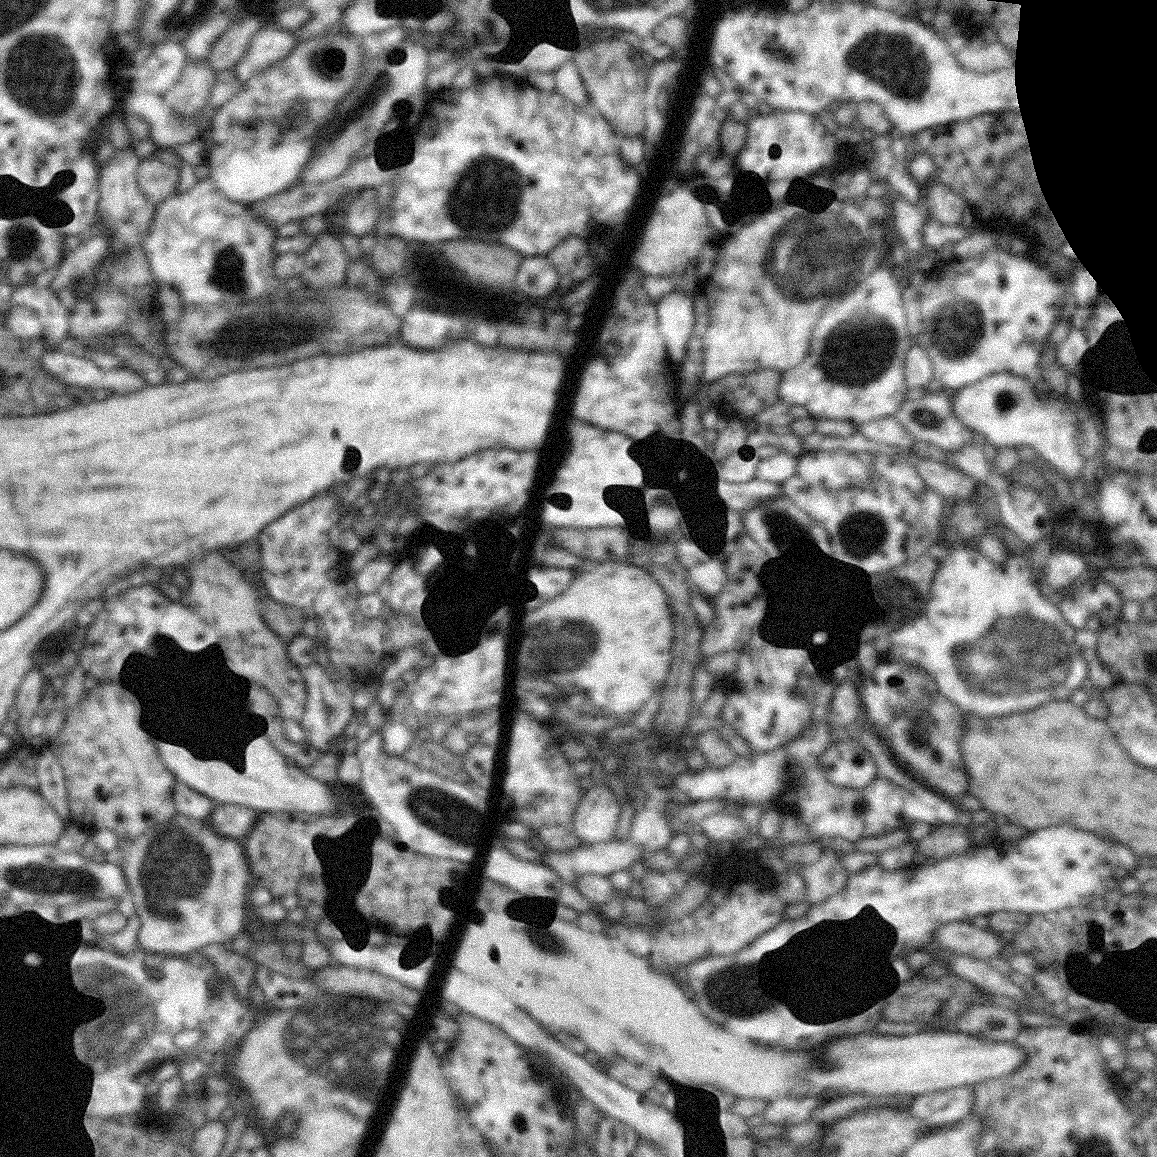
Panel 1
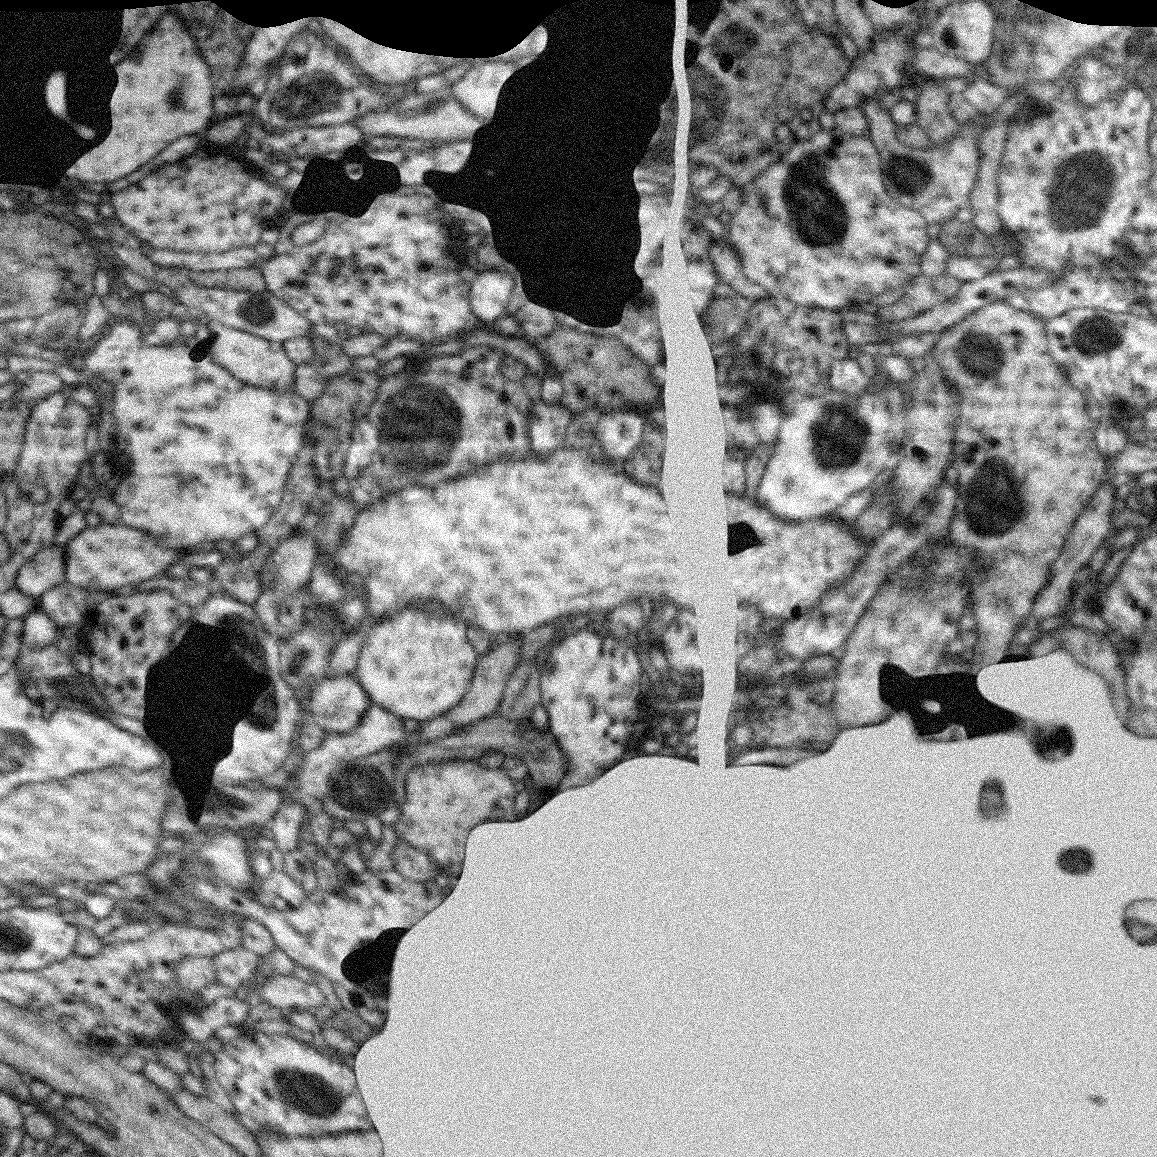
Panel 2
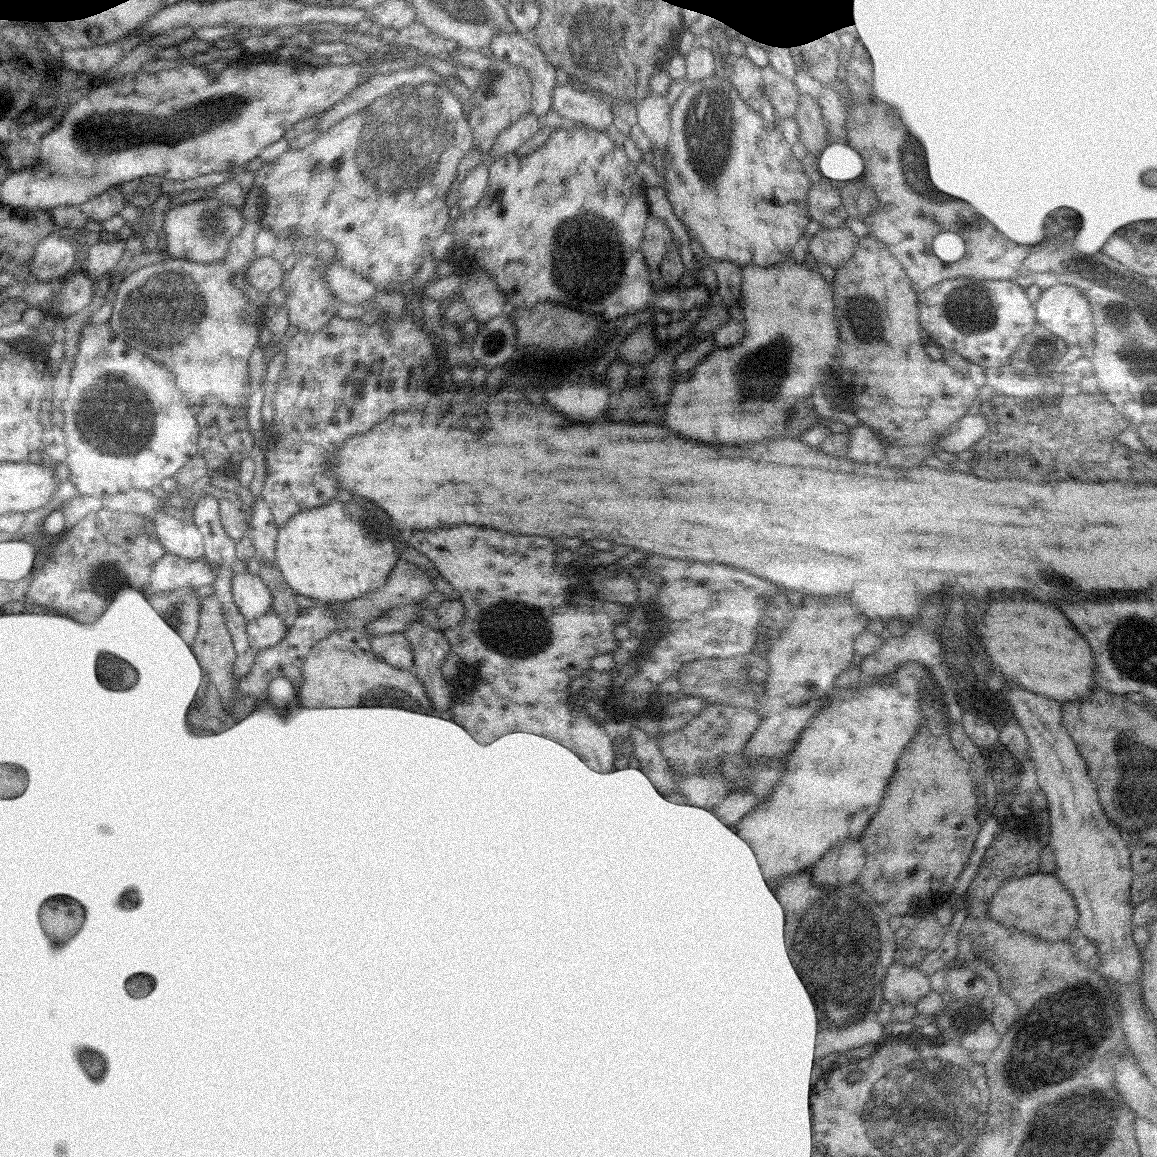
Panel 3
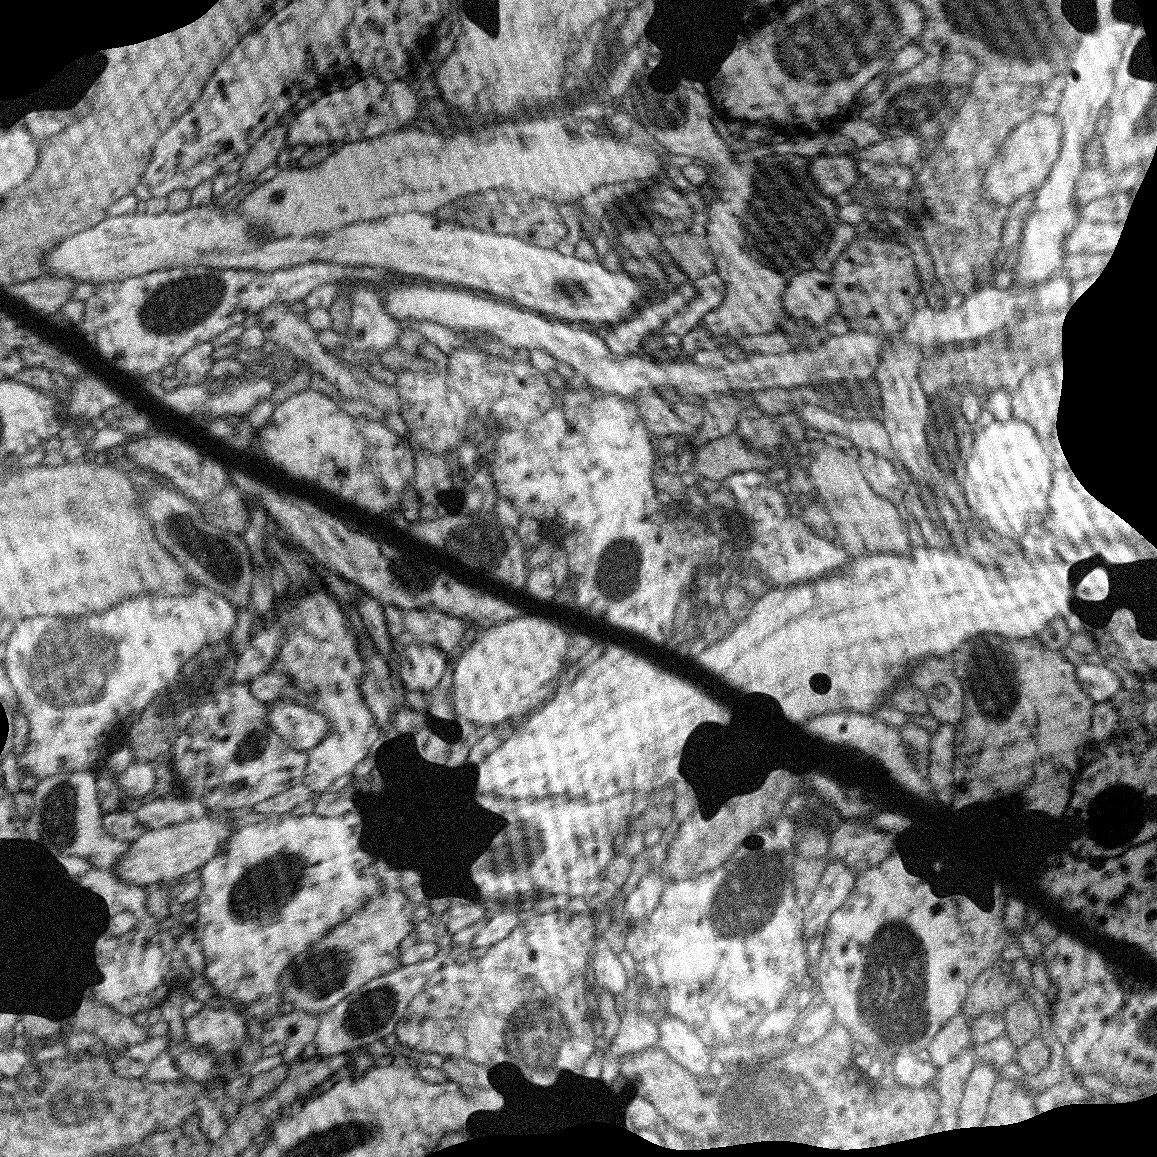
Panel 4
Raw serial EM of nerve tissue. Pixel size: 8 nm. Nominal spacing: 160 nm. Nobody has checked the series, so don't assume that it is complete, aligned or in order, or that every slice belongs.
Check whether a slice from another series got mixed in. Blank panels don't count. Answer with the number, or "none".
none

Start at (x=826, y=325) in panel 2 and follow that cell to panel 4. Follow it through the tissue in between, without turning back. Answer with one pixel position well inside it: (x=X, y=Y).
(x=863, y=848)

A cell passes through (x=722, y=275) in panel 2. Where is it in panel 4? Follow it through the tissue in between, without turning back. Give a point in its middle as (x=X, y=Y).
(x=837, y=885)

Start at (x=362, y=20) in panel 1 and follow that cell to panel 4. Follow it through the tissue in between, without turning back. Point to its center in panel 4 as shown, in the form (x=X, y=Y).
(x=909, y=1072)

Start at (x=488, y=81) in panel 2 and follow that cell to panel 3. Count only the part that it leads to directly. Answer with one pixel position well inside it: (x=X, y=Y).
(x=515, y=49)

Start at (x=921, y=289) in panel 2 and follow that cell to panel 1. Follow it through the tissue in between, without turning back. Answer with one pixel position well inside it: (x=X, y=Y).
(x=157, y=179)

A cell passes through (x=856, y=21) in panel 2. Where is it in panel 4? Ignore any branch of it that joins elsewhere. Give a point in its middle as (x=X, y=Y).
(x=977, y=1088)

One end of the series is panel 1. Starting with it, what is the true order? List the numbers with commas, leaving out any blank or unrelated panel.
1, 3, 4, 2

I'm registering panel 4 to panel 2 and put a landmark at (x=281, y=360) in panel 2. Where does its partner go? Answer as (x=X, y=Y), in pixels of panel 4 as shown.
(x=385, y=949)

